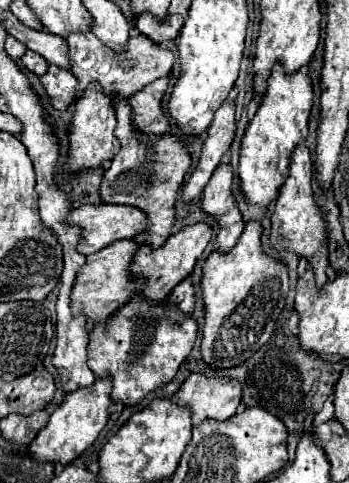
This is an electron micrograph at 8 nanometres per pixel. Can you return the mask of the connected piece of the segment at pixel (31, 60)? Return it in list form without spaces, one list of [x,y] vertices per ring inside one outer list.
[[[26,51],[24,57],[20,57],[20,63],[22,63],[22,67],[26,67],[28,71],[32,71],[32,73],[38,75],[38,77],[40,77],[42,73],[46,73],[46,67],[48,67],[46,59],[40,57],[40,55],[34,53],[34,51]]]

